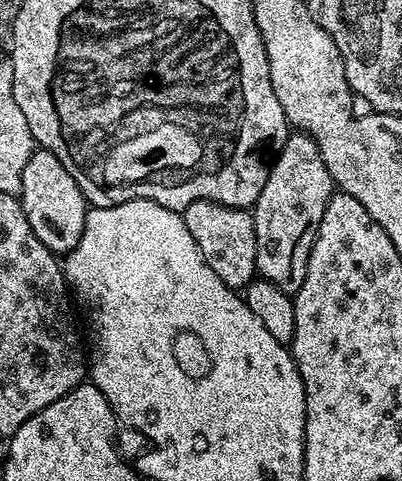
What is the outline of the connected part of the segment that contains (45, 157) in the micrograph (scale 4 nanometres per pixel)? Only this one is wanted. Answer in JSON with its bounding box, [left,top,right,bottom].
[19,147,88,254]

